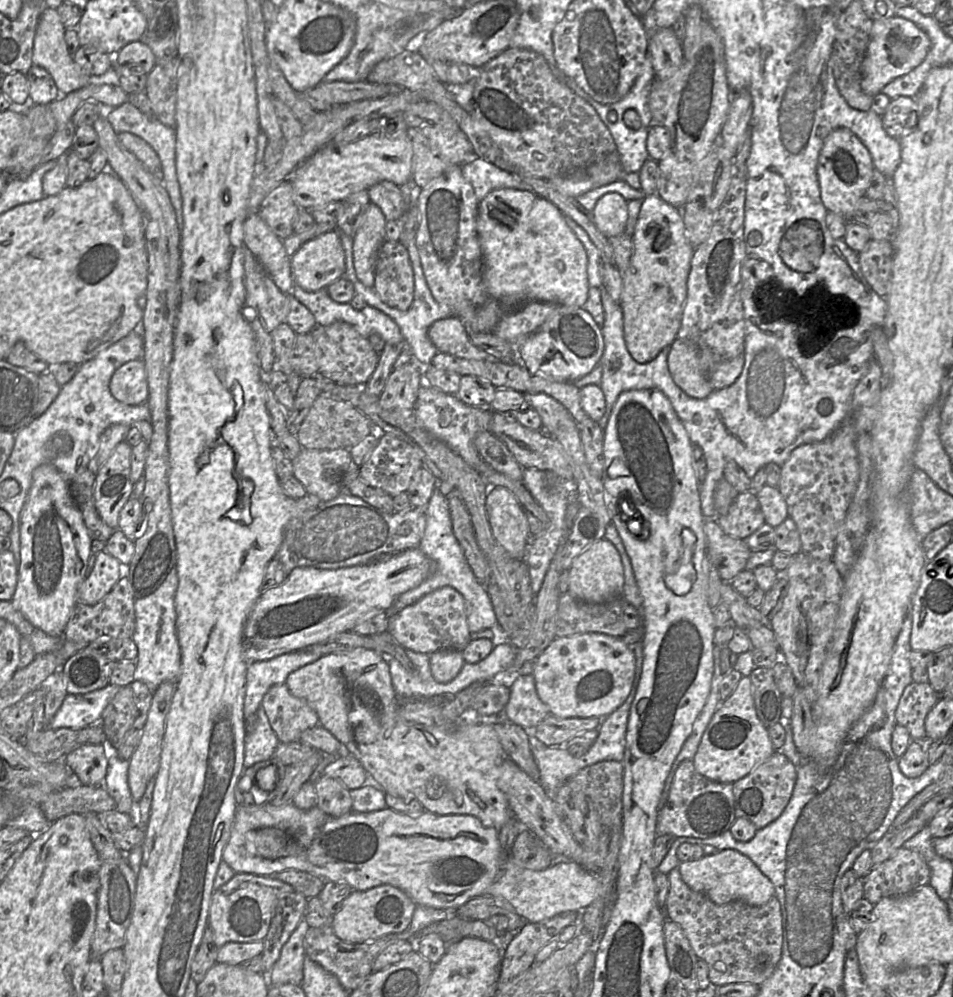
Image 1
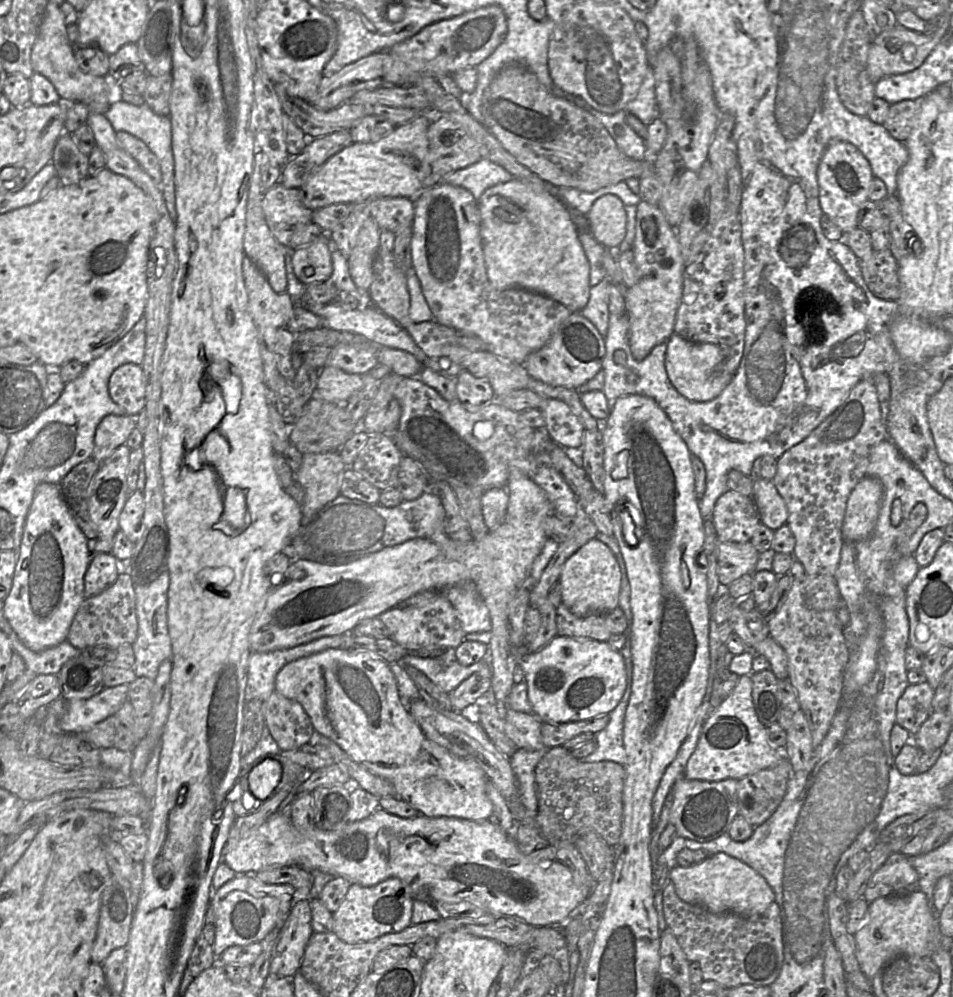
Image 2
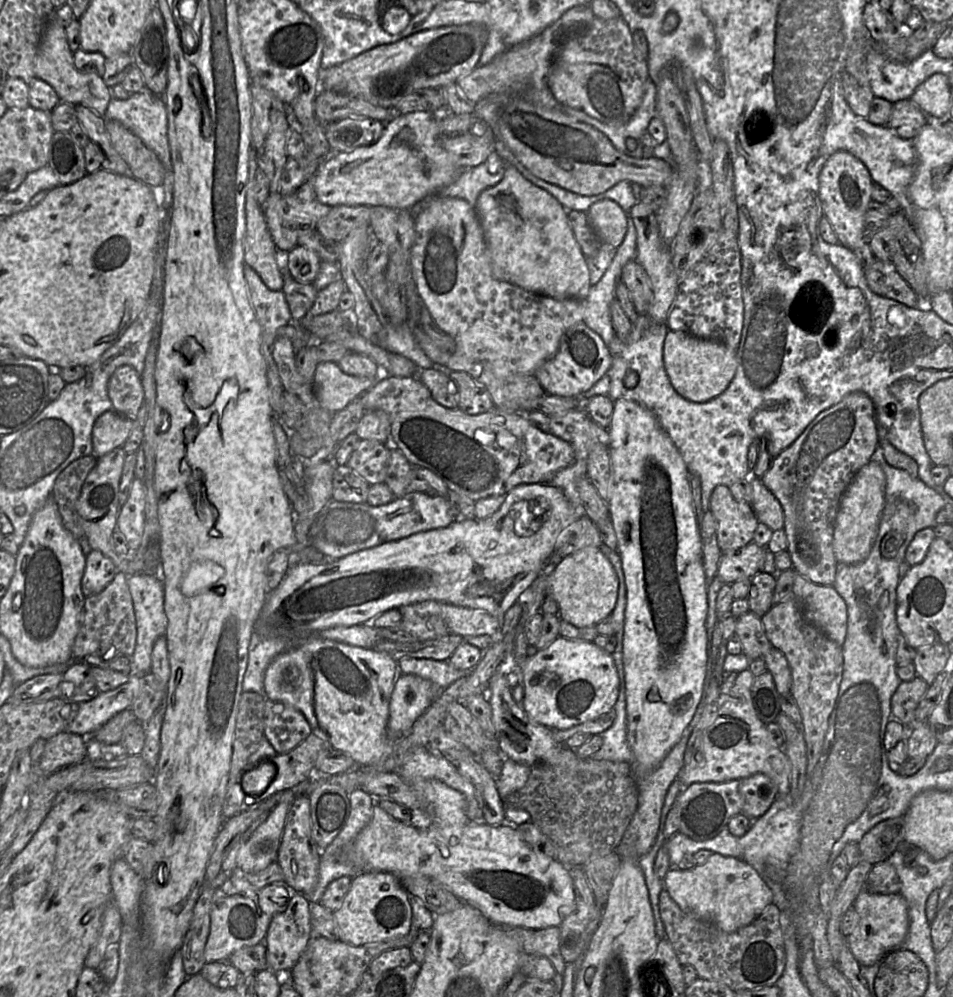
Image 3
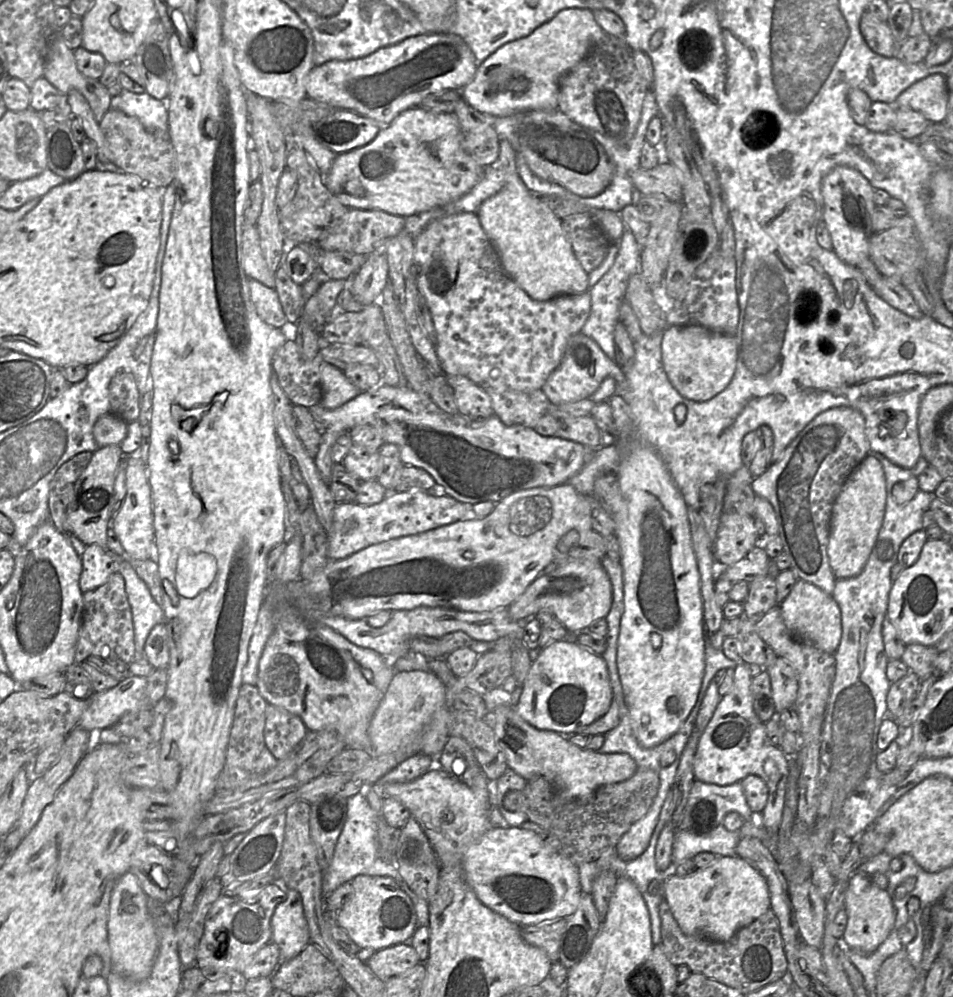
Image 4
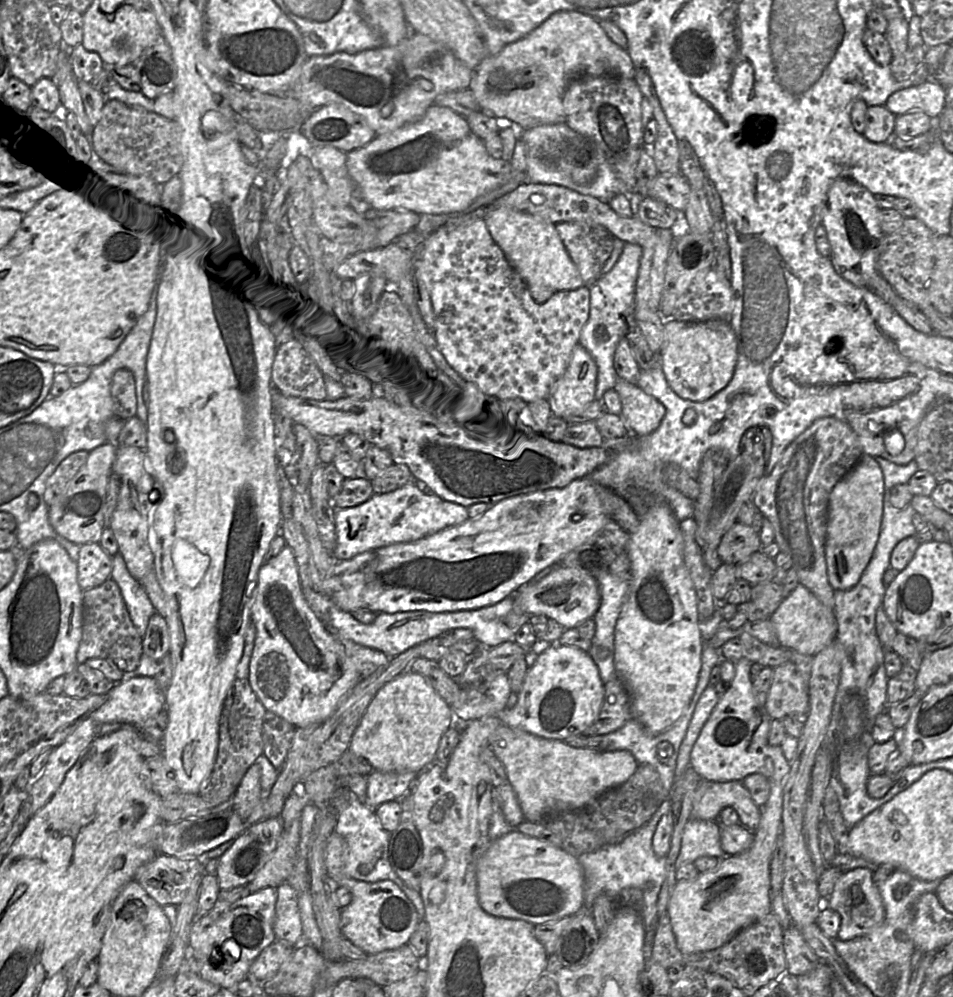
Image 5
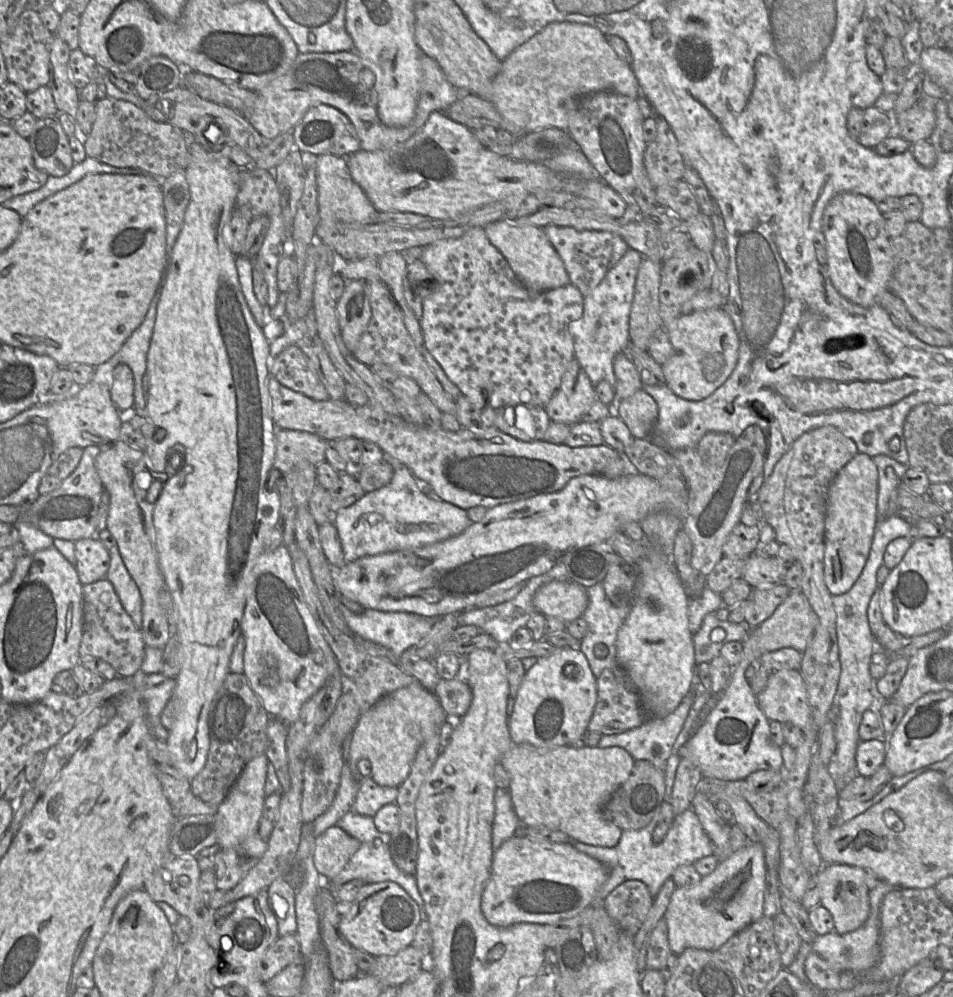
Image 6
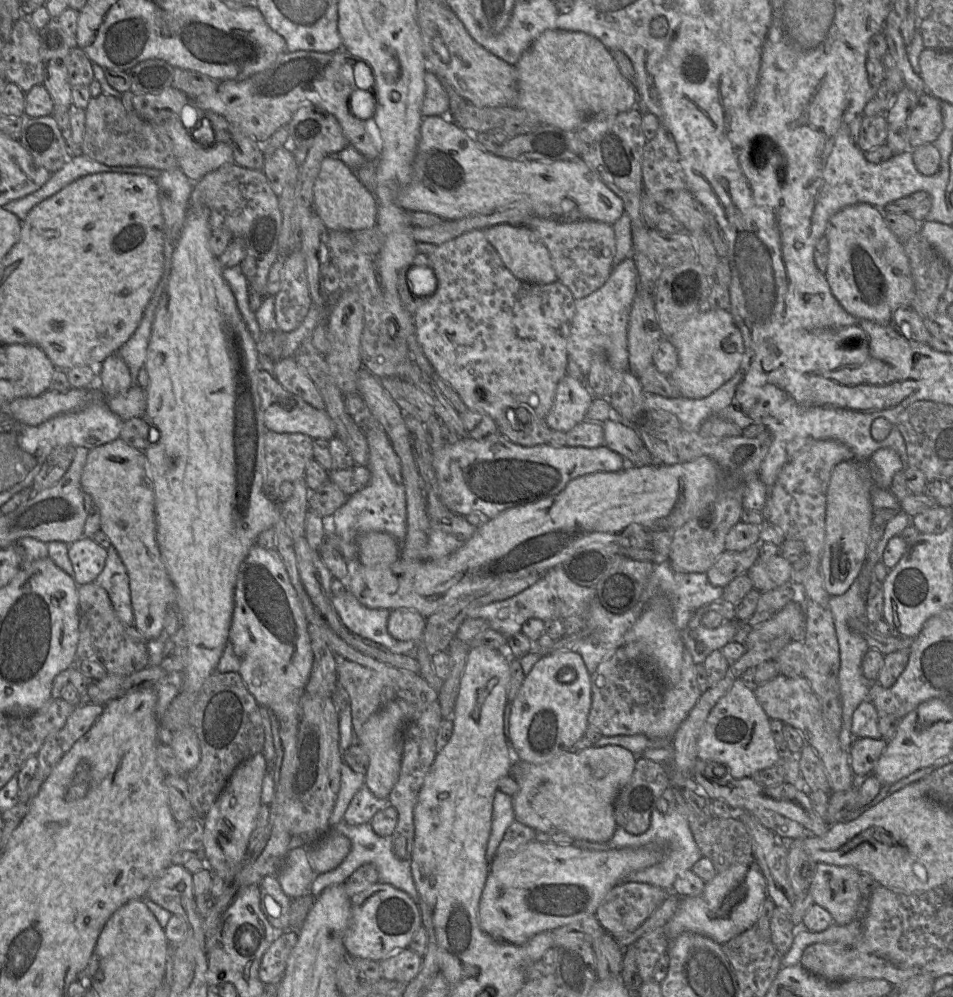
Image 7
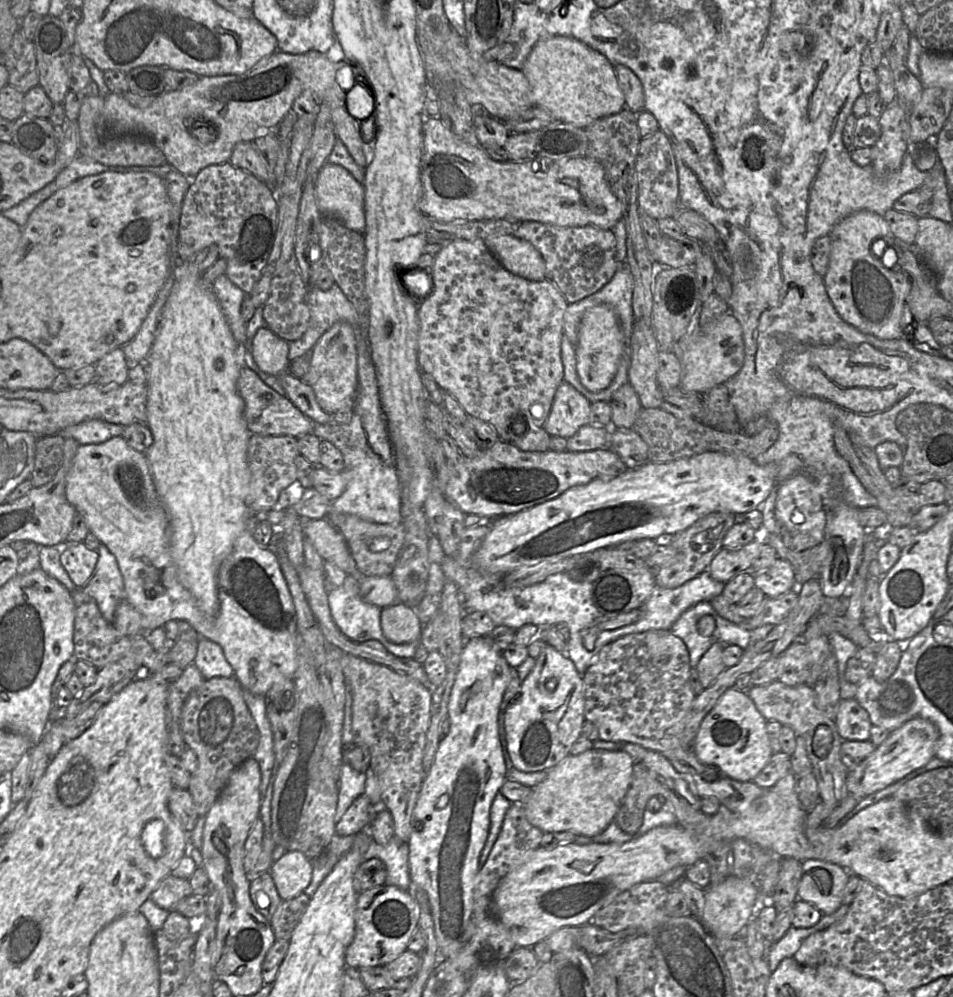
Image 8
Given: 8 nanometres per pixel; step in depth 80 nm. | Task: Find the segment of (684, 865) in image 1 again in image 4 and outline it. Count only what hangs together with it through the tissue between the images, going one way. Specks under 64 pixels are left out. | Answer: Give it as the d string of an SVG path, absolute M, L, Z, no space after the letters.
M718 856L710 865L697 868L684 877L668 873L664 899L685 934L706 937L716 942L728 941L738 930L771 908L765 877L738 856Z

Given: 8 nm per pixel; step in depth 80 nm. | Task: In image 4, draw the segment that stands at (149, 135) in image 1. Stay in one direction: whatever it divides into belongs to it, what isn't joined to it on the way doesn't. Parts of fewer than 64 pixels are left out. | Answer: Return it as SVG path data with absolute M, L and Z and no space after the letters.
M123 88L120 94L111 97L110 109L136 117L147 130L156 135L167 135L166 101L158 100L147 92L134 93Z

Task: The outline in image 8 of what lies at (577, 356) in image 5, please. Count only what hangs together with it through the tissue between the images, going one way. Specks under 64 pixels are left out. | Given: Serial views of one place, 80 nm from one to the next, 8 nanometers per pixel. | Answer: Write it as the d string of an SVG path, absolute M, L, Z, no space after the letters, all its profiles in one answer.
M563 380L543 428L550 436L572 437L582 426L590 424L590 404L585 396Z

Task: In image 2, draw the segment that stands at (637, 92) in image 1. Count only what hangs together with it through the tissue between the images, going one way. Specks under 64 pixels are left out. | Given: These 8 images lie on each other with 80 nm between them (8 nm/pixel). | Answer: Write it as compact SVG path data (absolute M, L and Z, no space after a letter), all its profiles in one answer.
M648 65L637 96L623 110L627 114L634 114L646 126L659 117L655 96L655 79L651 66Z

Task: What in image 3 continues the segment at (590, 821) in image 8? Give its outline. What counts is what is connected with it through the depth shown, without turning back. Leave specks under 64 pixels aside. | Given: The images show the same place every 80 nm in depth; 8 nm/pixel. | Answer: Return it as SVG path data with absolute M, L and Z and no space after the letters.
M512 650L511 654L505 654L503 661L499 664L489 682L492 721L496 731L498 747L505 758L510 758L531 767L539 762L559 764L565 768L578 771L581 775L588 775L590 772L596 773L606 769L631 773L632 767L626 762L595 760L592 757L580 758L575 750L557 743L553 737L553 729L534 722L521 705L514 701L512 688L507 680L507 675L514 668L516 668L516 664Z

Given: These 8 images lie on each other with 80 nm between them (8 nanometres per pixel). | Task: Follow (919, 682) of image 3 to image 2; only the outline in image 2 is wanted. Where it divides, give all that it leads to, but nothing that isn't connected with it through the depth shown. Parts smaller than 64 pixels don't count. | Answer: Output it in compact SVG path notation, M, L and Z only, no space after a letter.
M929 683L909 684L896 706L896 723L915 735L933 712L934 689Z

